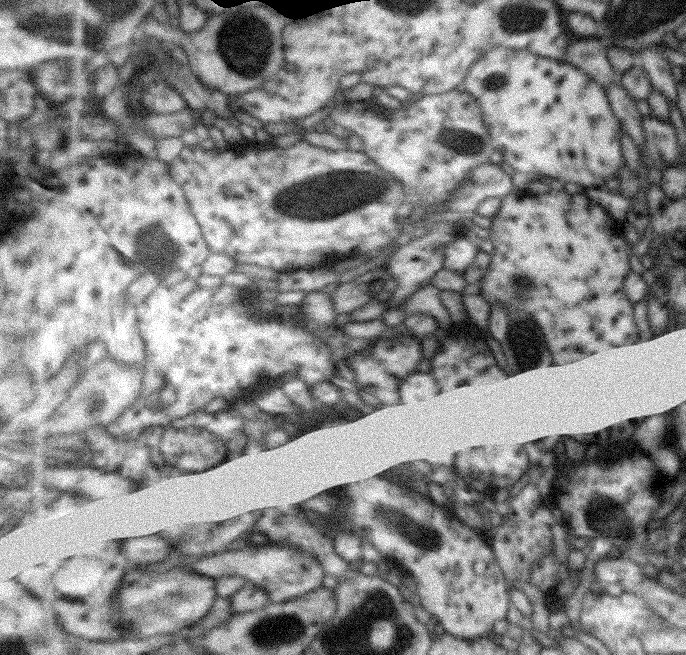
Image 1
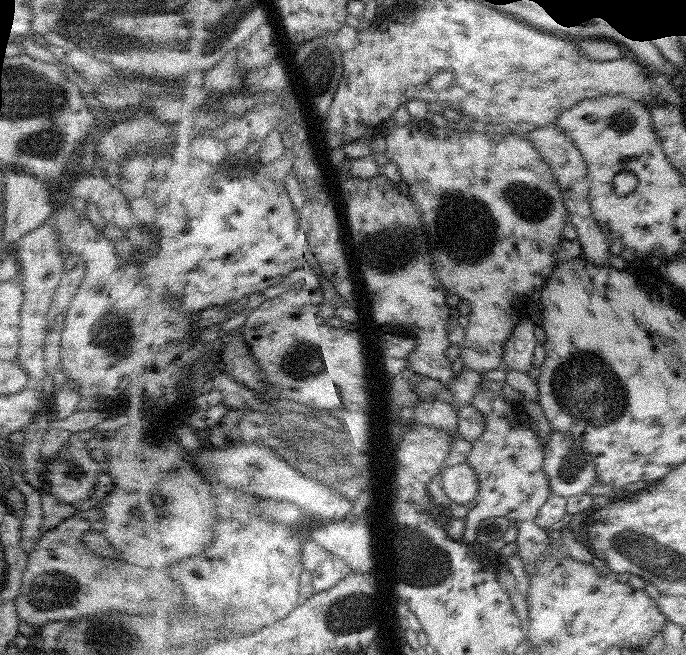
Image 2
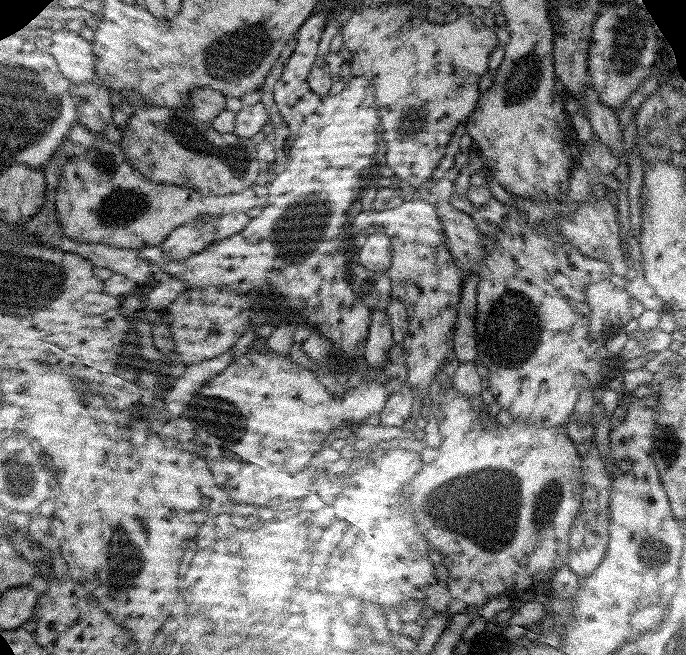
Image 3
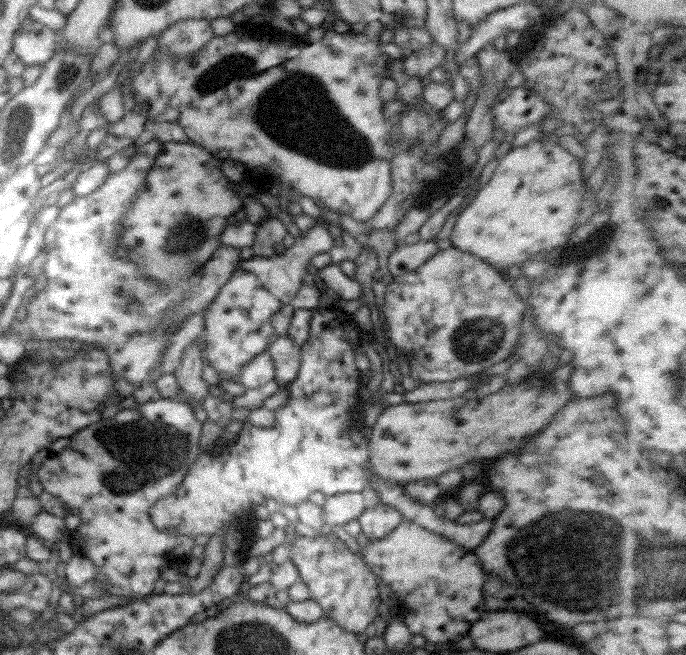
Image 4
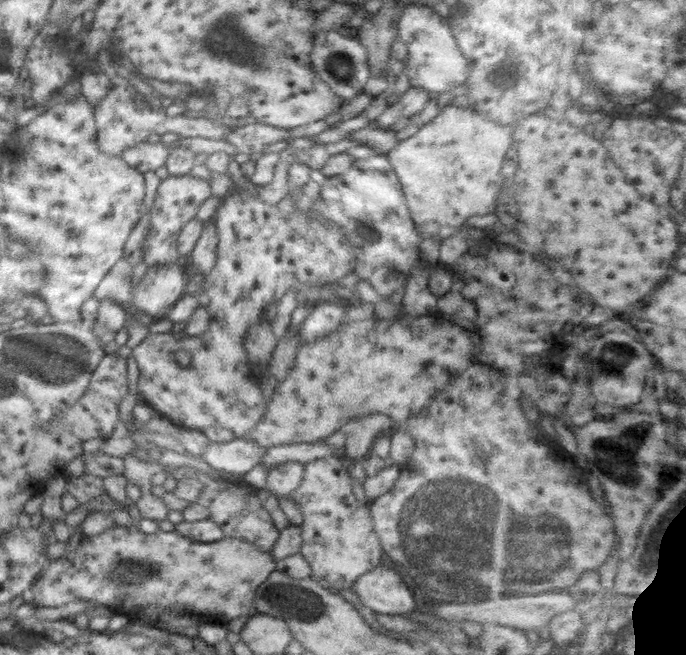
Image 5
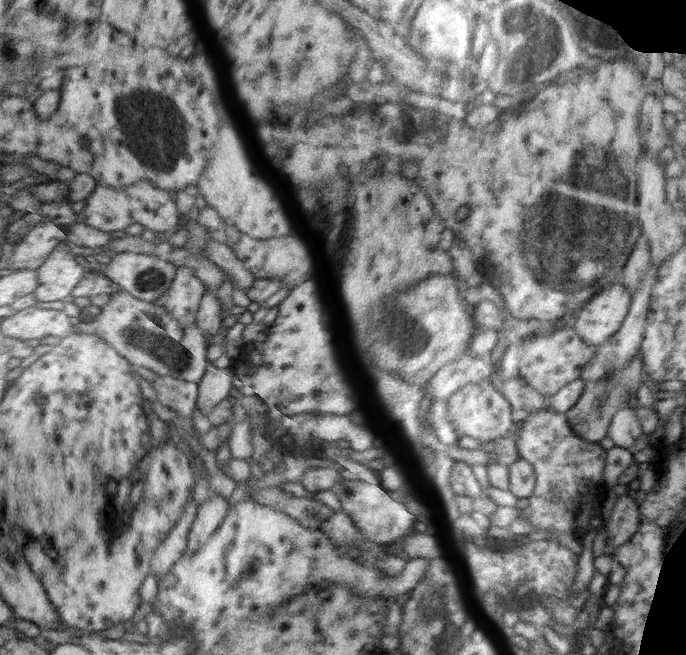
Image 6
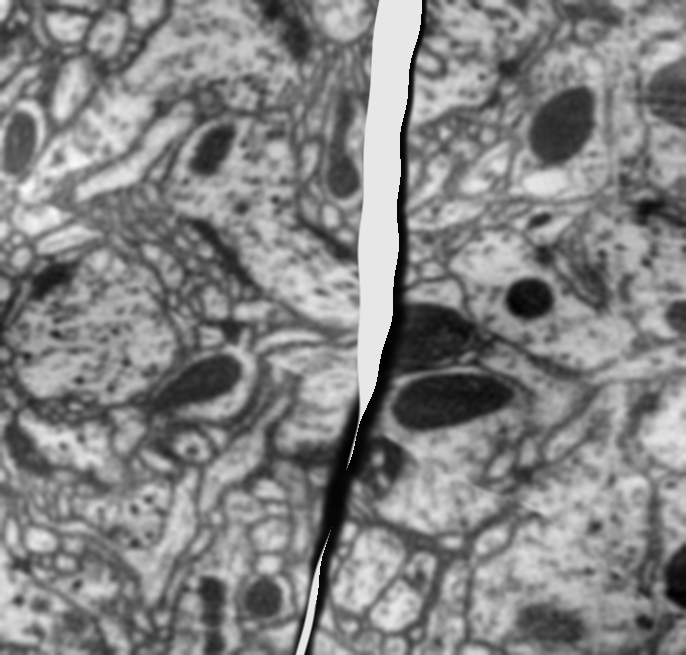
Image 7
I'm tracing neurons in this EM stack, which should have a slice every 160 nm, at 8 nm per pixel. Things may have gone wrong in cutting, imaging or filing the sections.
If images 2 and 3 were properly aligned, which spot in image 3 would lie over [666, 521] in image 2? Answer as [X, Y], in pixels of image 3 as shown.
[538, 147]

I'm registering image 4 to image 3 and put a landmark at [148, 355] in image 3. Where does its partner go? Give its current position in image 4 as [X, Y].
[494, 424]

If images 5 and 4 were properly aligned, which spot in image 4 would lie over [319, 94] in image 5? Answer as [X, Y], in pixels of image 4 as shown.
[389, 180]

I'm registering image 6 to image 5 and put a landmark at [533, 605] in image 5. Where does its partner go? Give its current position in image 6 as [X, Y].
[653, 171]

